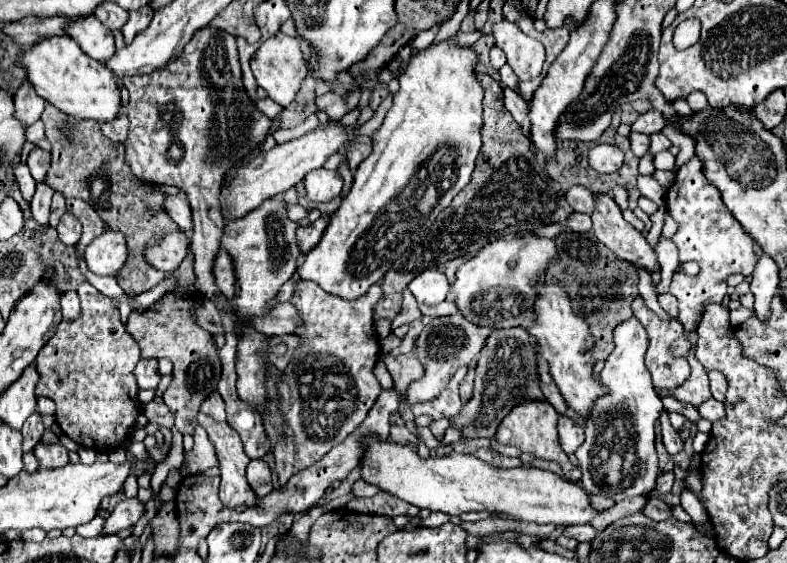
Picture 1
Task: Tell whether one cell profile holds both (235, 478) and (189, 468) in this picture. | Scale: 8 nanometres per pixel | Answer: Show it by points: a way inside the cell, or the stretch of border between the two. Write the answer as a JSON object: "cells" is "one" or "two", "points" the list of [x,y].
{"cells":"two","points":[[198,424],[201,424],[205,428],[205,431],[207,431],[209,441],[215,446],[216,454],[220,463],[219,467]]}

